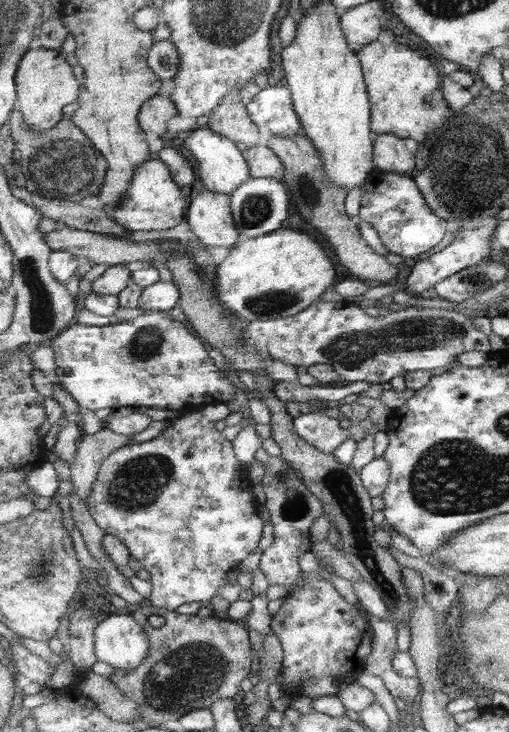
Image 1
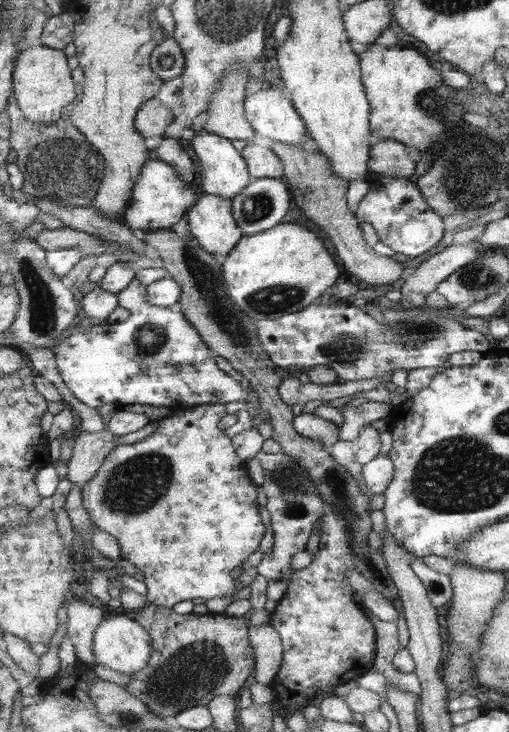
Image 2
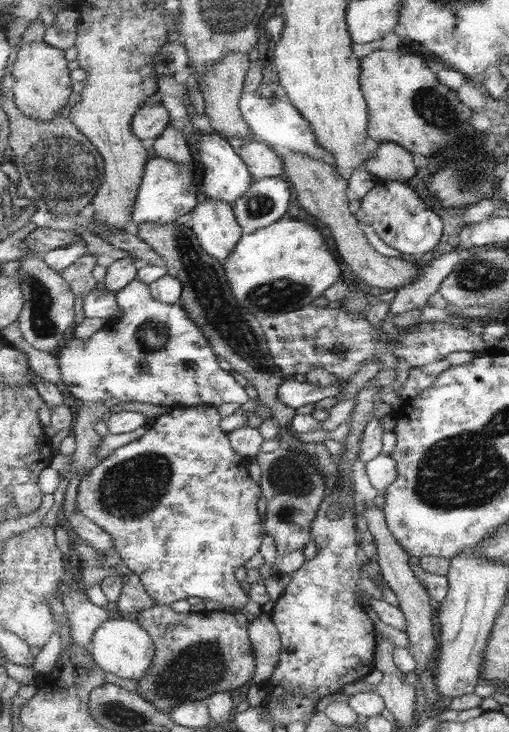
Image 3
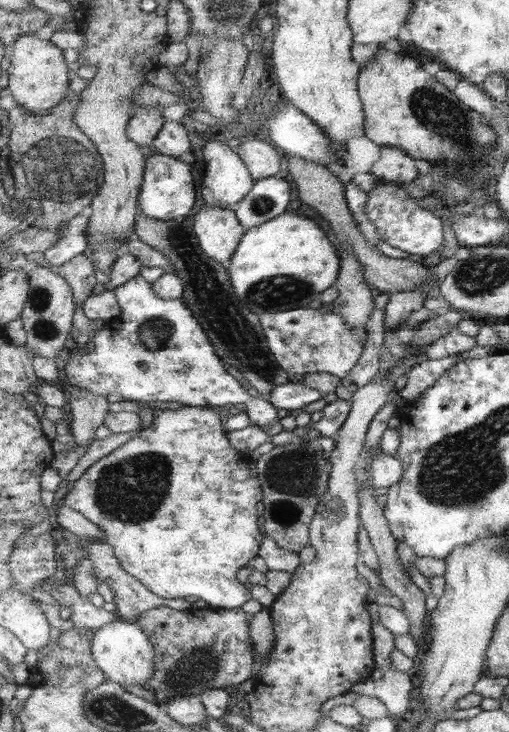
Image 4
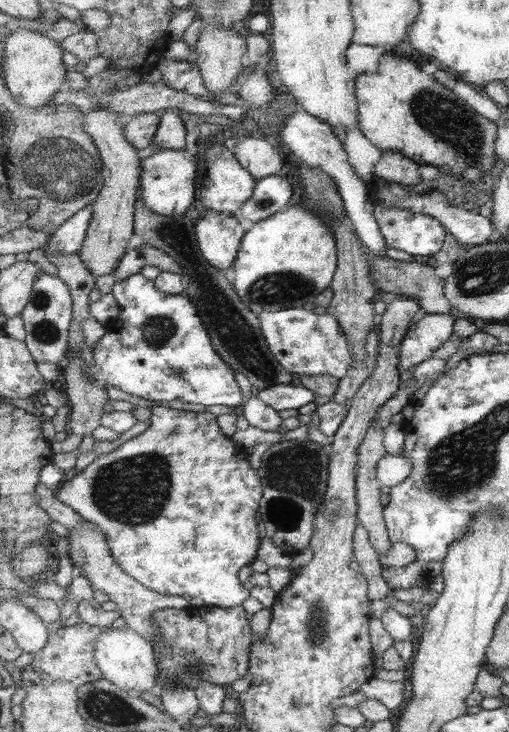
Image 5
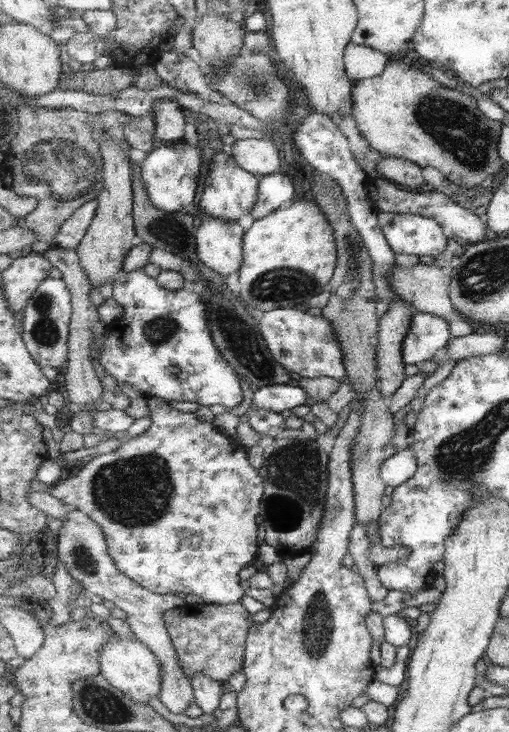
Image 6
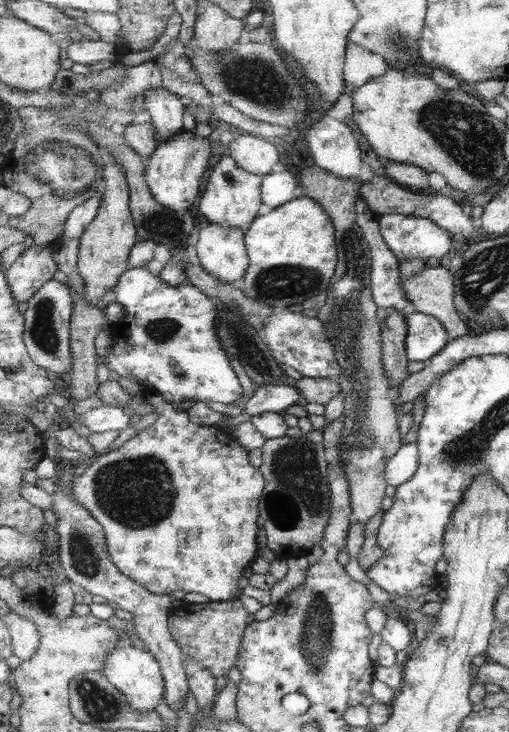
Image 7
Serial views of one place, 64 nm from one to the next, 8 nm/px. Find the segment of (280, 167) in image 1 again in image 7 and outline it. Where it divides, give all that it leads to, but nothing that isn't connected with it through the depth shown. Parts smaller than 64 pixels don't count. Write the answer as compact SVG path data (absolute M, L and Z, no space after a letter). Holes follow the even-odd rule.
M241 134L228 144L227 153L240 167L258 175L267 175L280 168L281 155L278 143Z

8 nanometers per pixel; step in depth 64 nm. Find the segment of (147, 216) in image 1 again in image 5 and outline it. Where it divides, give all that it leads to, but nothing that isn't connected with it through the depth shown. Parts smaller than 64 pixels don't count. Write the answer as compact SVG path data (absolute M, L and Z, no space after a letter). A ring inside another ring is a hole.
M156 148L153 154L142 160L141 197L151 212L159 212L161 216L185 214L197 196L197 186L193 184L197 178L197 160L186 150L167 150Z

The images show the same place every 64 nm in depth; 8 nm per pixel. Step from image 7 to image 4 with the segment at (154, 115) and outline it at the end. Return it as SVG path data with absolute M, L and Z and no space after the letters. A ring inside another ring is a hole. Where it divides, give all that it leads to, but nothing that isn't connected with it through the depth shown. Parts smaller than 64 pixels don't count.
M167 120L163 126L163 130L159 132L157 138L152 142L151 148L153 151L173 156L173 158L181 158L181 160L193 164L191 155L193 146L189 142L187 128L179 121Z

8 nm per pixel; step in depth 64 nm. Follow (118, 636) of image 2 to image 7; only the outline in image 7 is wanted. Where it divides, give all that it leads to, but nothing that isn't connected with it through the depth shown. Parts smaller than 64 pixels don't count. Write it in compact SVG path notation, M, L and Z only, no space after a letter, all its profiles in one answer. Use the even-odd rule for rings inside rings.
M123 643L107 655L104 674L114 684L135 709L149 711L165 700L166 682L162 674L162 666L151 651L142 650L140 643Z

